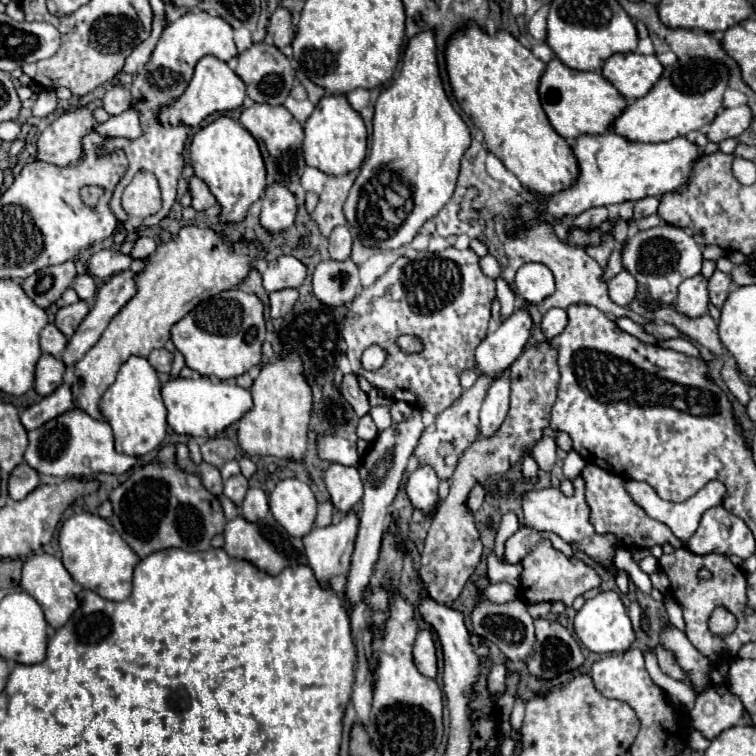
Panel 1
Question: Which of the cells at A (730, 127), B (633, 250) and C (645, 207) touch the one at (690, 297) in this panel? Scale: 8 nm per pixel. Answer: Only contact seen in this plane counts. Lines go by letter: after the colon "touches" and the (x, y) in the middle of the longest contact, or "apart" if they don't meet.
A: apart
B: touches (681, 282)
C: apart

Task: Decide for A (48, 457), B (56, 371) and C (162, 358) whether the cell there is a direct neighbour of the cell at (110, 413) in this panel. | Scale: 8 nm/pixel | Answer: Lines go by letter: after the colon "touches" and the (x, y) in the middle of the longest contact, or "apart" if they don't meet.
A: touches (114, 441)
B: apart
C: touches (152, 366)

